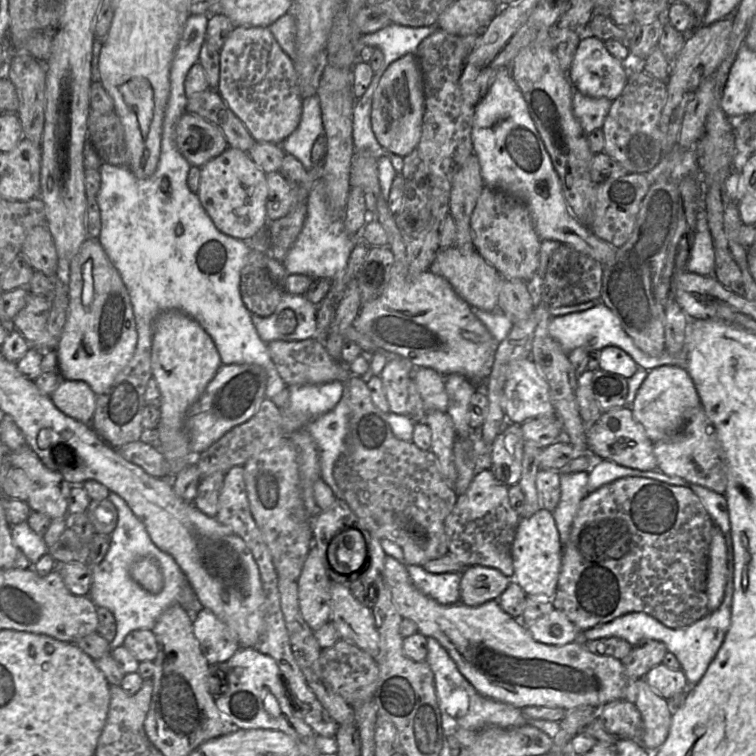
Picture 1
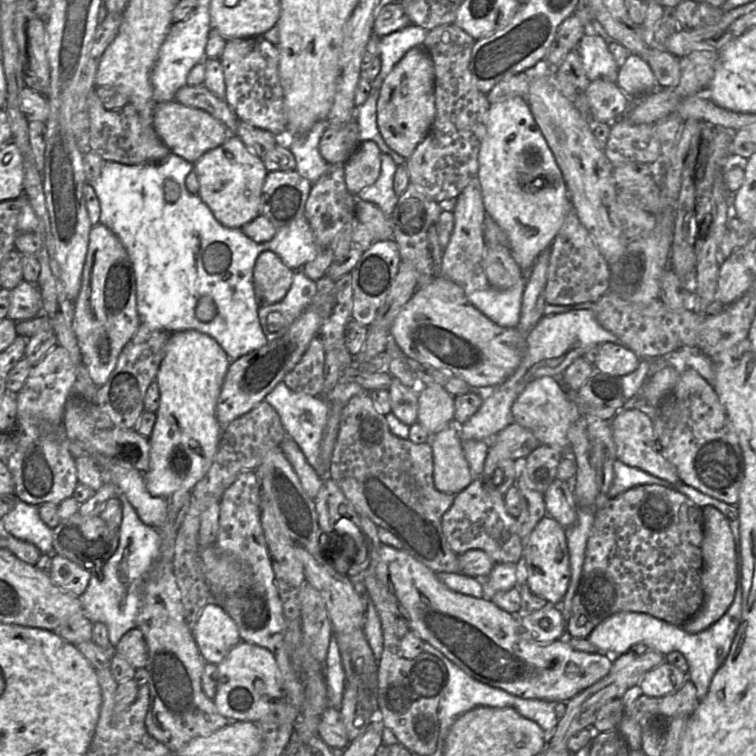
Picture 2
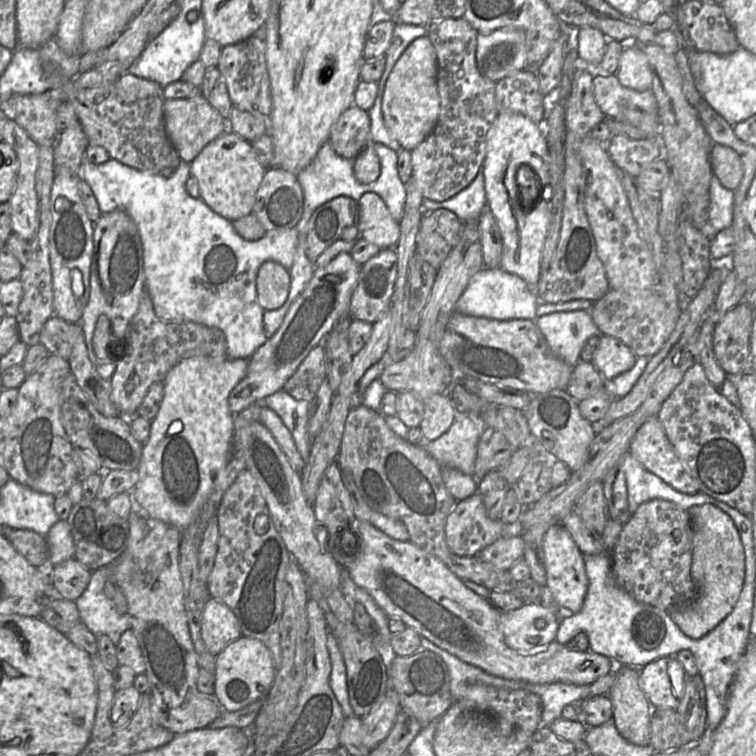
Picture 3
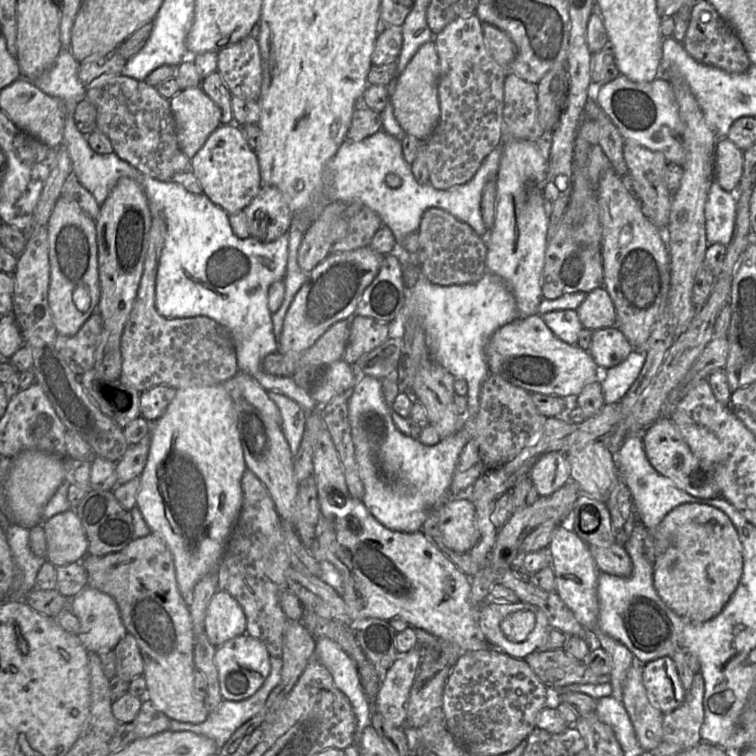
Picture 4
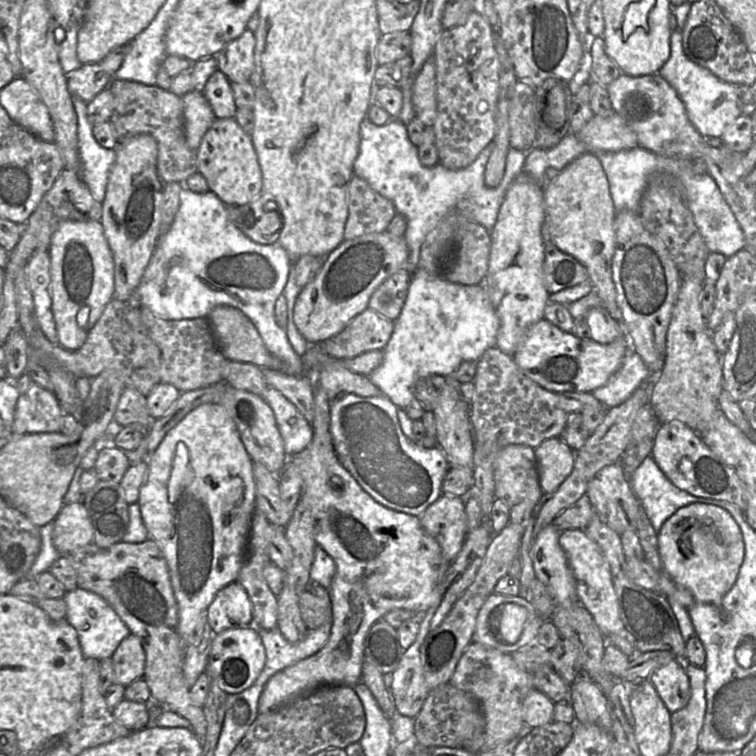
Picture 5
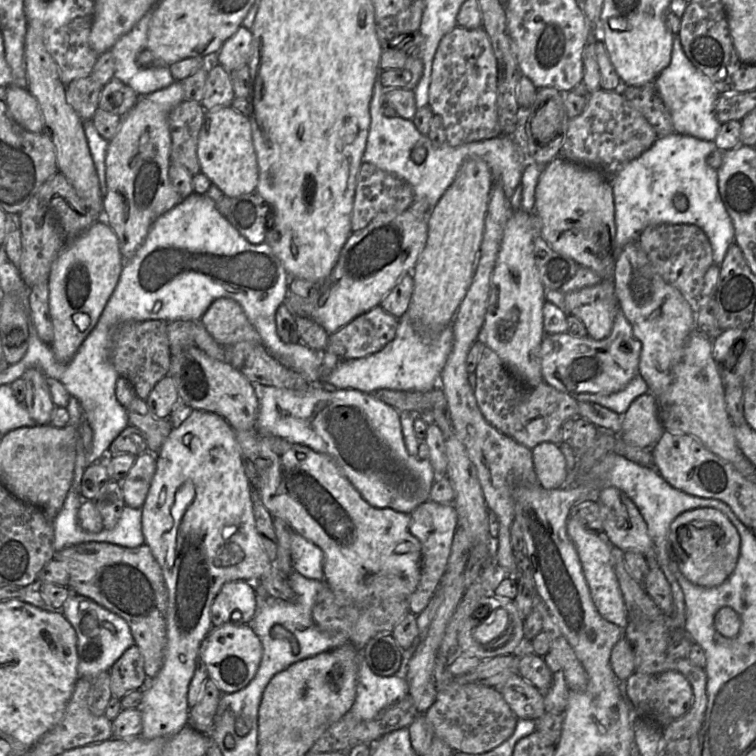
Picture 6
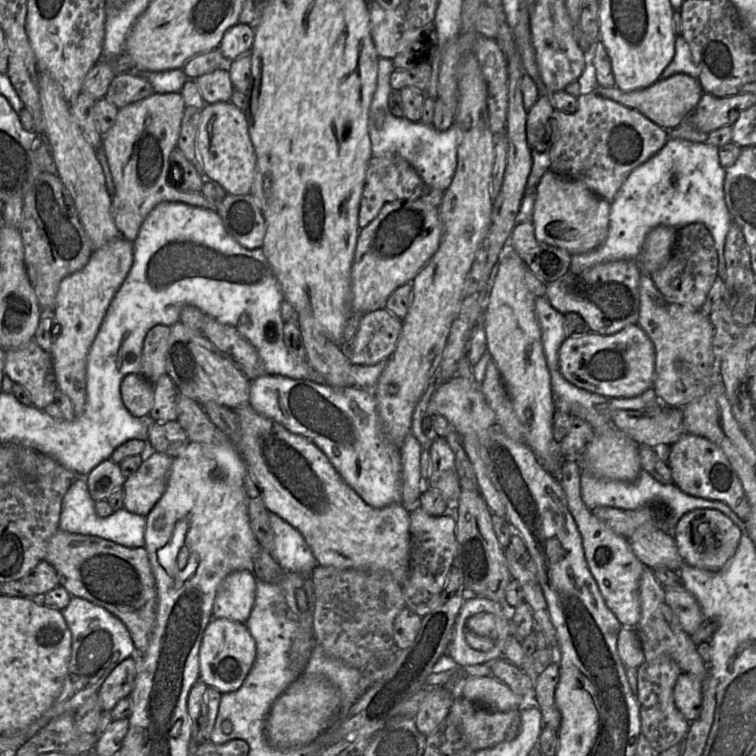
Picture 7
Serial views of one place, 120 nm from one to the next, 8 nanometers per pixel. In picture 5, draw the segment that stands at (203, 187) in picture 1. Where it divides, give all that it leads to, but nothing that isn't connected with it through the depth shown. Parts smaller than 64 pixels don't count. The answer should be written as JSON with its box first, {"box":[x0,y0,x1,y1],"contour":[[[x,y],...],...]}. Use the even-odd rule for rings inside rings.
{"box":[196,118,262,206],"contour":[[[216,118],[203,136],[196,151],[198,171],[207,181],[209,190],[215,193],[226,206],[240,206],[249,203],[262,193],[262,173],[251,135],[247,134],[235,118]]]}

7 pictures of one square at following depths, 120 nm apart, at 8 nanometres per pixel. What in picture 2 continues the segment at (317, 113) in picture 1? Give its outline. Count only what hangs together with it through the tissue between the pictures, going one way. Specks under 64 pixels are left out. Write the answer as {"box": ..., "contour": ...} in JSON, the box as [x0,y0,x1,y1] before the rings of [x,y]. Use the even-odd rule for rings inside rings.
{"box":[280,120,329,183],"contour":[[[320,120],[303,137],[290,138],[285,132],[280,139],[295,157],[296,172],[312,183],[315,183],[329,169],[329,164],[319,152],[319,142],[327,127],[328,122]]]}

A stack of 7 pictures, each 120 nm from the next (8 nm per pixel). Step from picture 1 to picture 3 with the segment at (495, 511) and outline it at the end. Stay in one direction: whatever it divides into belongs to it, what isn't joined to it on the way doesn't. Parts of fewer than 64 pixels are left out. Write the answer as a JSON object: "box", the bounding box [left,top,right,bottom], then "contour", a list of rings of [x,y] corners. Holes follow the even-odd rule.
{"box":[445,492,509,556],"contour":[[[479,492],[457,501],[445,523],[446,542],[459,556],[475,556],[509,533],[505,523],[488,516]]]}

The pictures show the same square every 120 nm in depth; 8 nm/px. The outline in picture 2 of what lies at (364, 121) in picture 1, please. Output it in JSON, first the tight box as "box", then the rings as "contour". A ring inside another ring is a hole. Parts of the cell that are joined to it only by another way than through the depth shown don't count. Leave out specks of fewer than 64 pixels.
{"box":[355,76,406,165],"contour":[[[376,76],[371,82],[371,90],[366,101],[359,107],[356,106],[355,120],[359,127],[359,138],[360,142],[374,141],[382,153],[392,157],[396,165],[406,165],[406,158],[388,147],[377,126],[377,100],[385,78]]]}

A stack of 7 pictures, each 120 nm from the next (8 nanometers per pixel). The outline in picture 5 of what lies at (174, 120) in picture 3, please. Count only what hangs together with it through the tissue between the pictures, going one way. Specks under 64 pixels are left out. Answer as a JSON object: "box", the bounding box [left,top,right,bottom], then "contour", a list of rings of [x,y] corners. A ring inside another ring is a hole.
{"box":[182,90,216,151],"contour":[[[192,90],[184,94],[182,100],[186,141],[192,150],[197,151],[216,117],[203,92]]]}

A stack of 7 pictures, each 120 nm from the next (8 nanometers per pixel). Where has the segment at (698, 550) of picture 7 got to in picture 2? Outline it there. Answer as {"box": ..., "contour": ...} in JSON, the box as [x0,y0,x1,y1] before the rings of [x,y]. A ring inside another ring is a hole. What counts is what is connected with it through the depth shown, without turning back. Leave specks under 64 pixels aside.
{"box":[682,506,737,634],"contour":[[[712,506],[703,507],[704,538],[701,545],[702,573],[701,582],[704,601],[701,609],[682,628],[691,634],[699,633],[716,621],[728,610],[733,602],[737,585],[737,563],[734,537],[727,518]]]}

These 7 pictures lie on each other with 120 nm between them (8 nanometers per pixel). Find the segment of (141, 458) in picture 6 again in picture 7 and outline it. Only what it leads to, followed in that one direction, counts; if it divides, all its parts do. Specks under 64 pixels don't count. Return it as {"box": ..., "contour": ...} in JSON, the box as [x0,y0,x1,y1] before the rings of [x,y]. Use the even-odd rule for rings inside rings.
{"box":[122,451,172,517],"contour":[[[148,451],[138,470],[122,486],[124,508],[146,517],[166,490],[172,463],[171,456]]]}

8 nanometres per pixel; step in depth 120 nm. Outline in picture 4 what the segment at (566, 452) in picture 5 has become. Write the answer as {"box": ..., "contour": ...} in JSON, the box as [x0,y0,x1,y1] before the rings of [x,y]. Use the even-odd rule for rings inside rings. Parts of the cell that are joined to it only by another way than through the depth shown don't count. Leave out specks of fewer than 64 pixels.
{"box":[529,451,571,496],"contour":[[[552,451],[541,456],[529,472],[540,496],[549,496],[571,478],[570,464],[565,453]]]}

